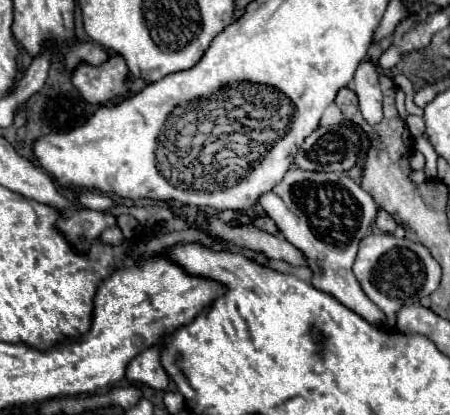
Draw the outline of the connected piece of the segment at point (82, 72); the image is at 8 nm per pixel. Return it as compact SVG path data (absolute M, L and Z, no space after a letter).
M113 55L103 65L97 65L97 67L89 63L79 63L79 67L75 67L75 71L71 73L71 83L87 103L107 105L109 101L127 95L127 77L129 77L129 69L125 59L121 55Z

